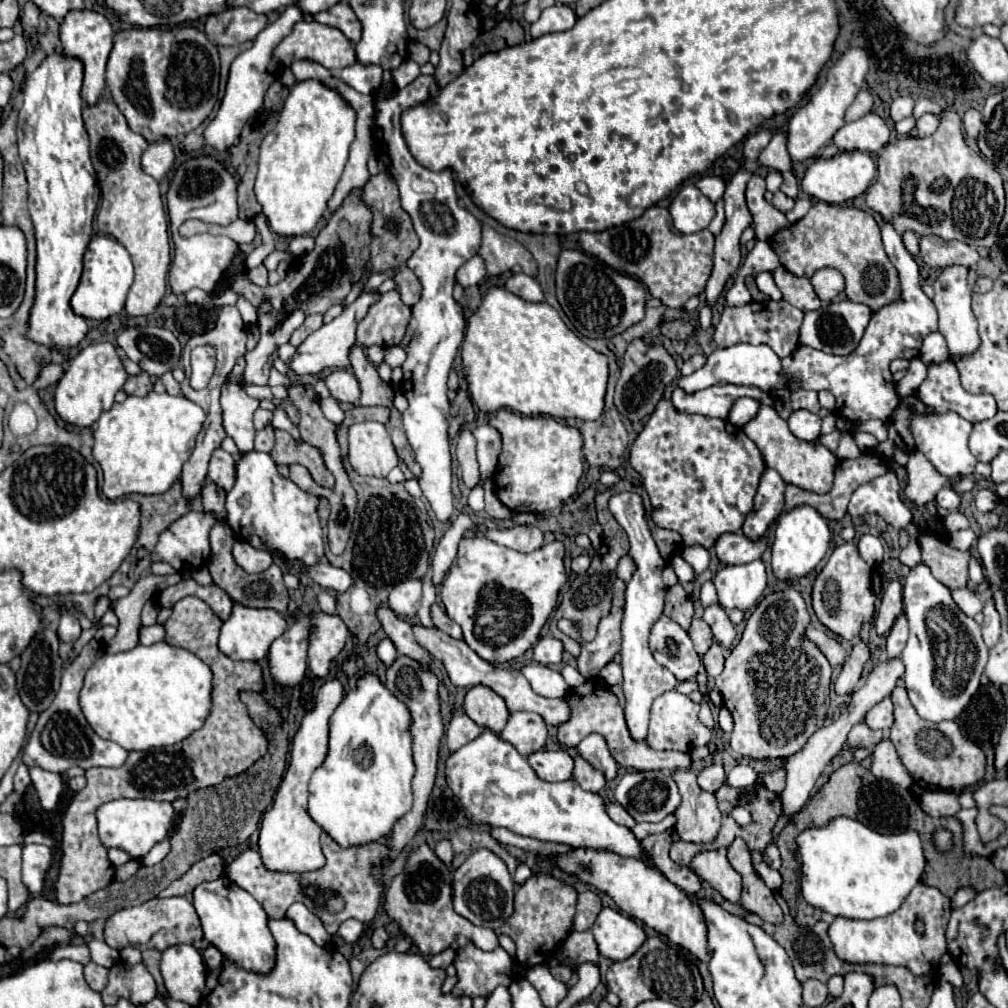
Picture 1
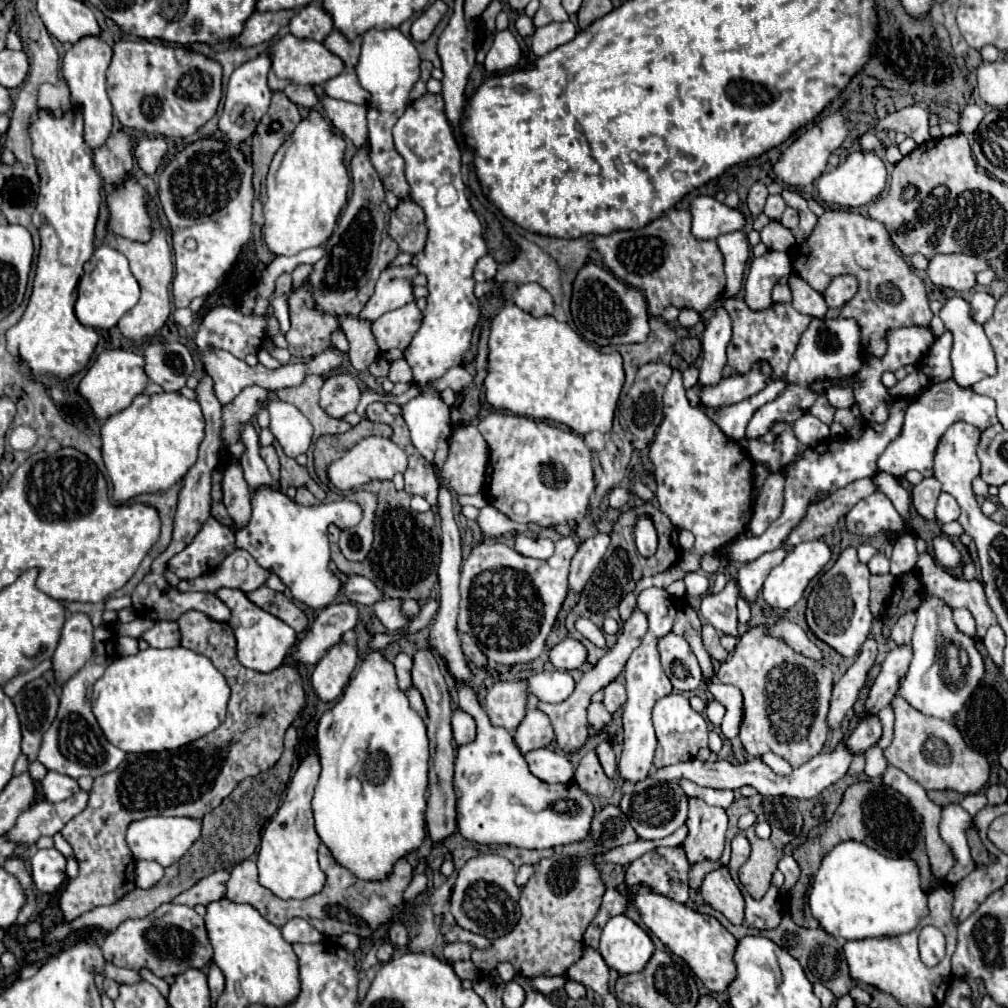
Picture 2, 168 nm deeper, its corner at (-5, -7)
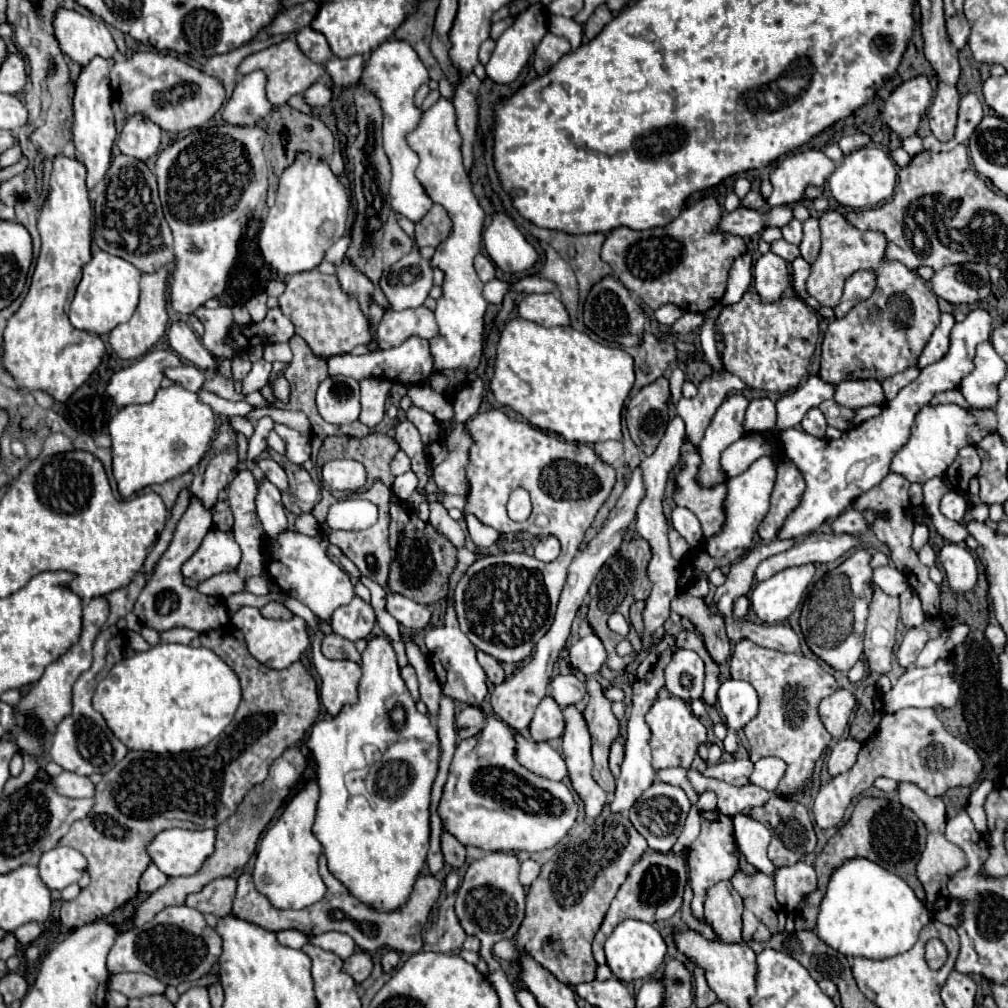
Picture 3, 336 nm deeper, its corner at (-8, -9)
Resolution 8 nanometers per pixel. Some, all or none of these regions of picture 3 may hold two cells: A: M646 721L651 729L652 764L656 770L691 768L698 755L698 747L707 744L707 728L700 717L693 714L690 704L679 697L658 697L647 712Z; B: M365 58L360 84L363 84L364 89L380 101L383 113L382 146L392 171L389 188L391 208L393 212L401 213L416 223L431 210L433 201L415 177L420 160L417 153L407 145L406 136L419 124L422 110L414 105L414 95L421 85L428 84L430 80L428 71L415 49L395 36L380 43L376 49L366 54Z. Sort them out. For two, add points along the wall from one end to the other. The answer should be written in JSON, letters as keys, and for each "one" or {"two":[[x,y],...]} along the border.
{"A":"one","B":"one"}

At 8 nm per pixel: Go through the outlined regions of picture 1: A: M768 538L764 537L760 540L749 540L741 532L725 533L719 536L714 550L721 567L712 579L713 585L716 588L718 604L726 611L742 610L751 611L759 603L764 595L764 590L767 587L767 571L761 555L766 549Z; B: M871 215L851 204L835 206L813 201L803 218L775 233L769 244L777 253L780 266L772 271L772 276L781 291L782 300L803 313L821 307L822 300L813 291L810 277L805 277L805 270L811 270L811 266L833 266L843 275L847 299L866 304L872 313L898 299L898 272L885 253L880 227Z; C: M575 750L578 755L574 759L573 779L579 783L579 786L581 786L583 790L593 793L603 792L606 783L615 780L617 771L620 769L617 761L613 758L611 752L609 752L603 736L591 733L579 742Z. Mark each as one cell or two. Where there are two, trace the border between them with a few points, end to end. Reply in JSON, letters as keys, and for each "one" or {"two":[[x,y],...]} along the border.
{"A":{"two":[[759,559],[747,563],[724,564],[721,566]]},"B":{"two":[[780,265],[791,273],[804,277]]},"C":{"two":[[578,754],[596,767],[604,776],[606,782]]}}

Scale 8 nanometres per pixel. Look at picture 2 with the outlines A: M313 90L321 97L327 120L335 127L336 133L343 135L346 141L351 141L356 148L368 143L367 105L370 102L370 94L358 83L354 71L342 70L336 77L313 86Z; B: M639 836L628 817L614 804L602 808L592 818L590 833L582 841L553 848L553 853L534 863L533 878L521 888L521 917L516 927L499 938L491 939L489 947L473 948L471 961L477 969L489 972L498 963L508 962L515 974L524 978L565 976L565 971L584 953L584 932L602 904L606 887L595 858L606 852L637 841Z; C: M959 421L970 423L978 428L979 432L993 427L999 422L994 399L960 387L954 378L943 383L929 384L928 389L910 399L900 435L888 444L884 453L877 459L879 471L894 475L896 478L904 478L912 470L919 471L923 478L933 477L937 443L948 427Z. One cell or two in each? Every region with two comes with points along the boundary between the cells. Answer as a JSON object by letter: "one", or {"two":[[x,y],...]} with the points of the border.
{"A":{"two":[[321,84],[325,94],[366,106]]},"B":"one","C":"one"}

